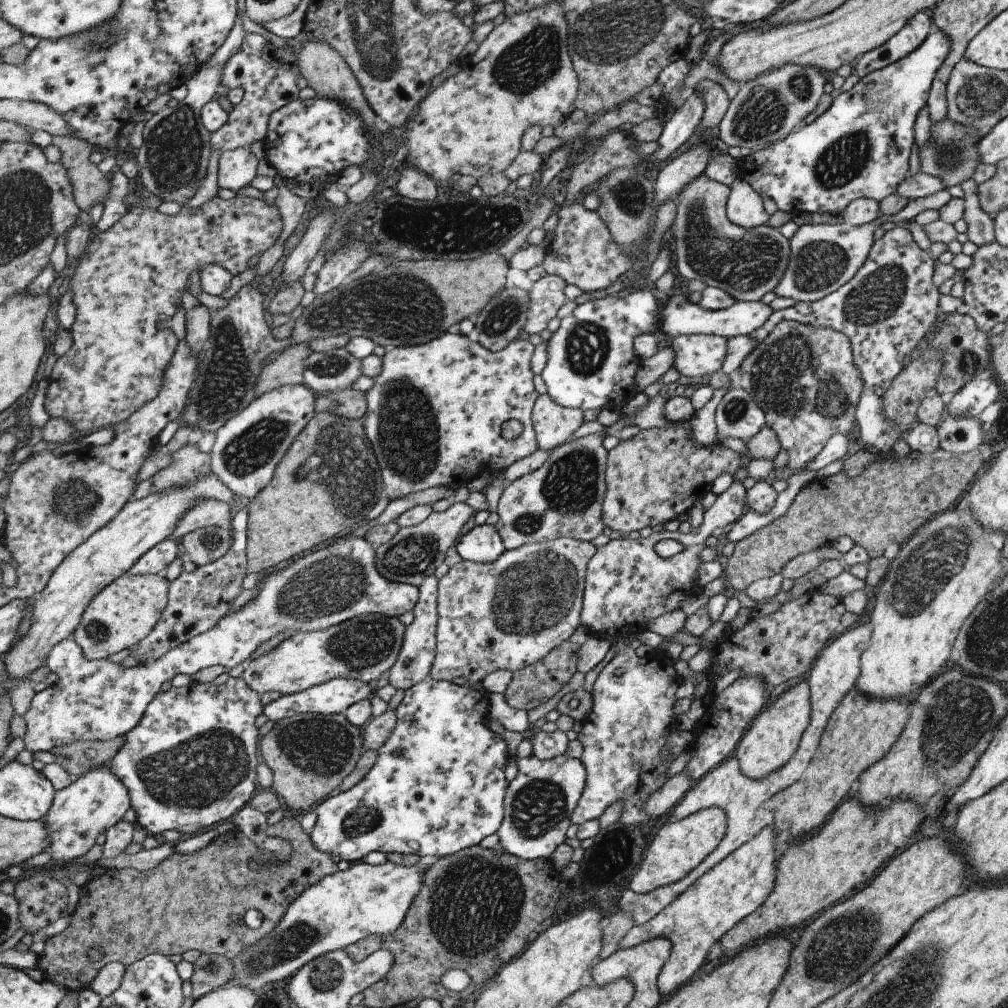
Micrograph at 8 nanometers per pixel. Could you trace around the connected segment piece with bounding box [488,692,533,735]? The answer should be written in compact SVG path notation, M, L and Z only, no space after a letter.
M490 693L489 698L489 719L498 720L505 729L518 733L529 735L533 731L527 711L513 708L508 703L505 693Z

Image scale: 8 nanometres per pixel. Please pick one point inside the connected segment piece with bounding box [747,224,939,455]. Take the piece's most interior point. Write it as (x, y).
(885, 309)

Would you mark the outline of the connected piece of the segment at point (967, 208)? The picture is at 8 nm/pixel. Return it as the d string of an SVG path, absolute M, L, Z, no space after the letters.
M976 193L963 200L962 218L965 220L967 238L975 246L989 244L994 239L994 222L981 207Z

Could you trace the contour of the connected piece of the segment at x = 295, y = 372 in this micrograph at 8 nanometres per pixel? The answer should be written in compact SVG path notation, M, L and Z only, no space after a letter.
M308 342L301 343L288 348L265 365L256 380L256 396L260 397L287 385L303 384L306 358L314 352L315 349L312 349Z

